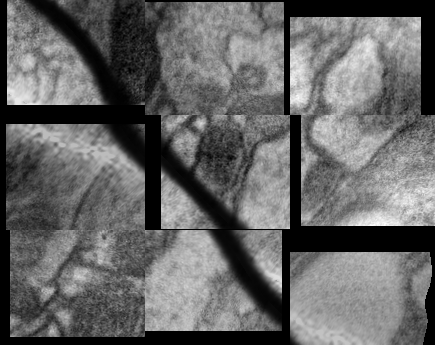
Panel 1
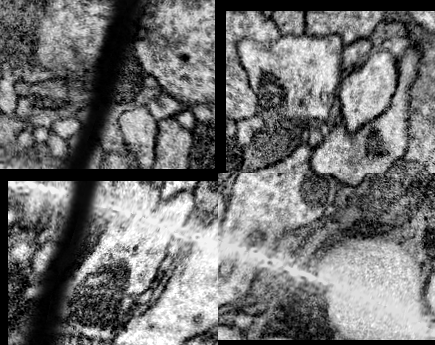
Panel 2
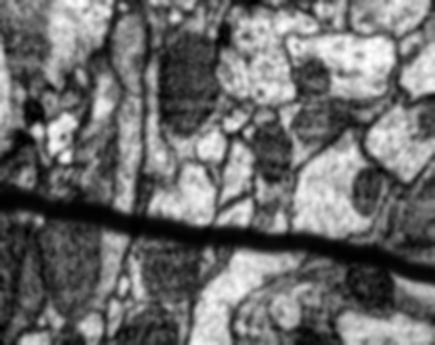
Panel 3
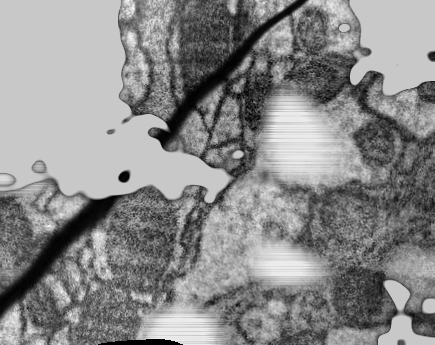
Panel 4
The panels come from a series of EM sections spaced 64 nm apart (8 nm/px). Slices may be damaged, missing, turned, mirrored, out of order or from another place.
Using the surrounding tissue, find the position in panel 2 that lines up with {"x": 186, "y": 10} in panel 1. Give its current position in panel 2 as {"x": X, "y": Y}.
{"x": 162, "y": 16}

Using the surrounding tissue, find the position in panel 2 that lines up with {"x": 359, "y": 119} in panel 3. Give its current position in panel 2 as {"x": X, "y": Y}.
{"x": 310, "y": 137}

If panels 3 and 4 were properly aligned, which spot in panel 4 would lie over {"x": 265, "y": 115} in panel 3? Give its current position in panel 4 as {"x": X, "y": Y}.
{"x": 256, "y": 74}

